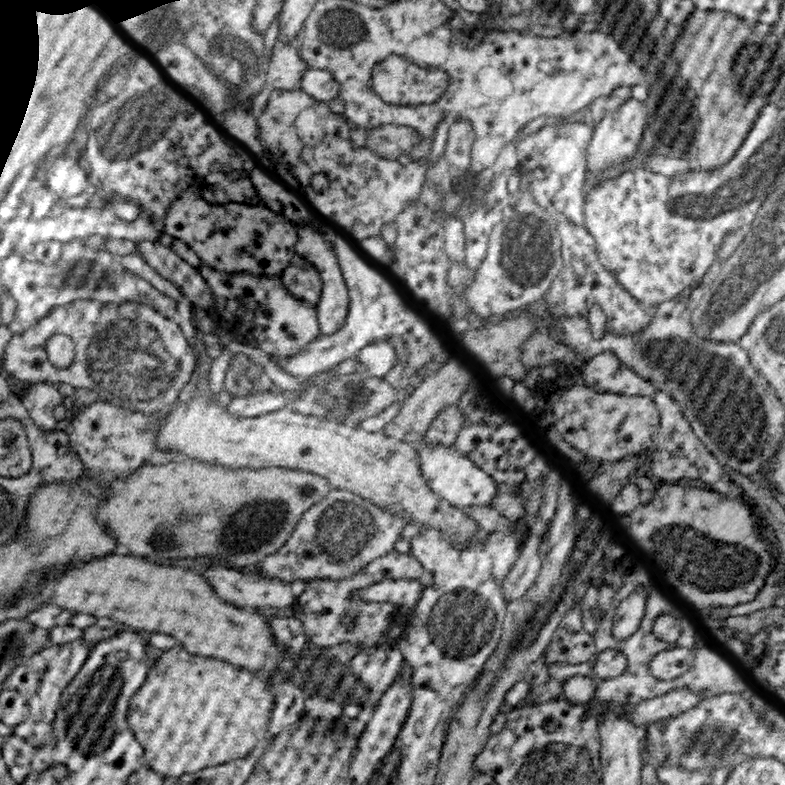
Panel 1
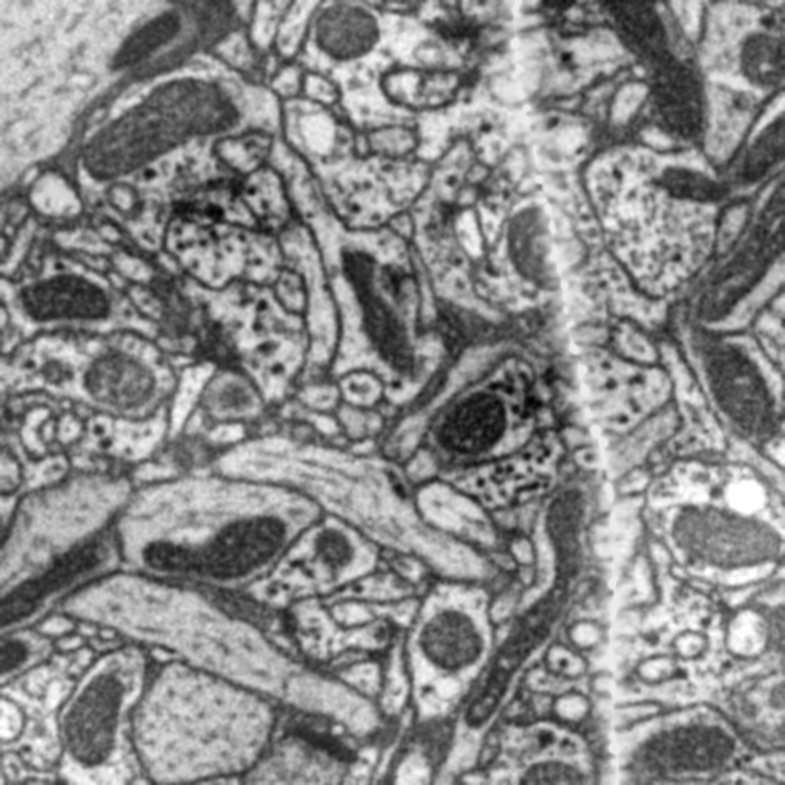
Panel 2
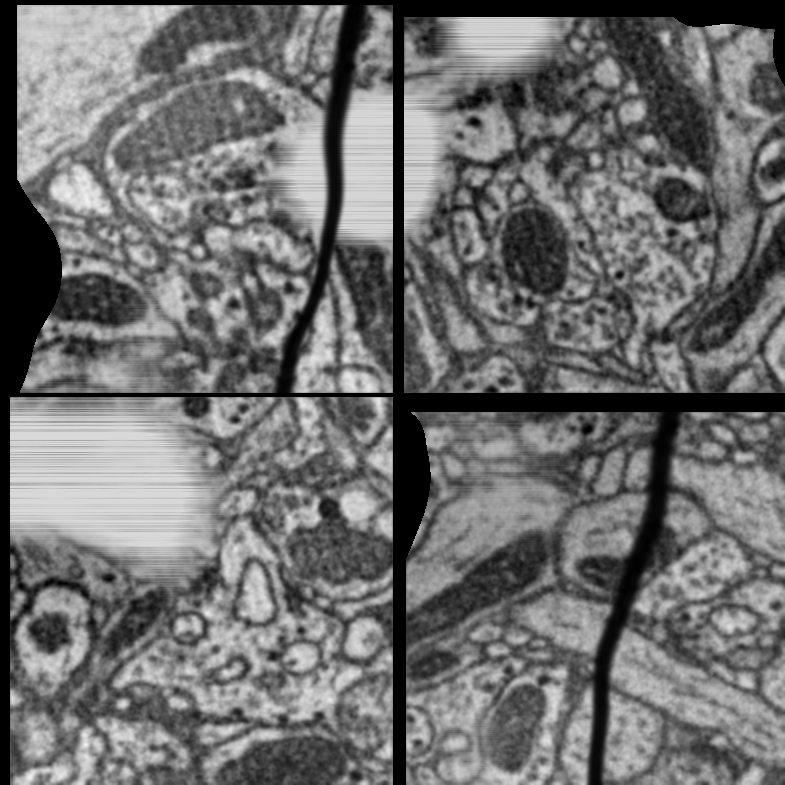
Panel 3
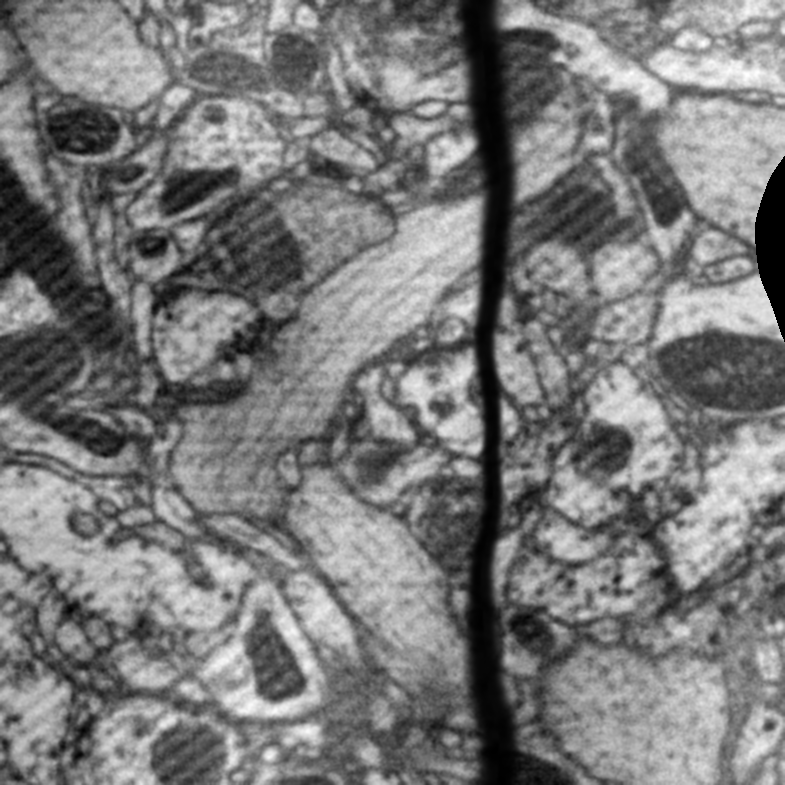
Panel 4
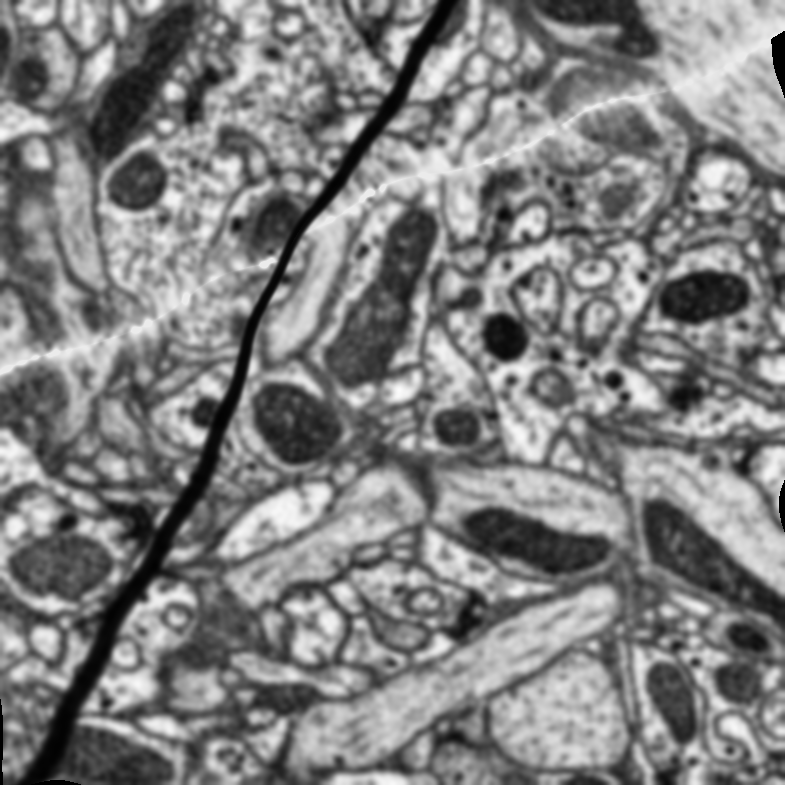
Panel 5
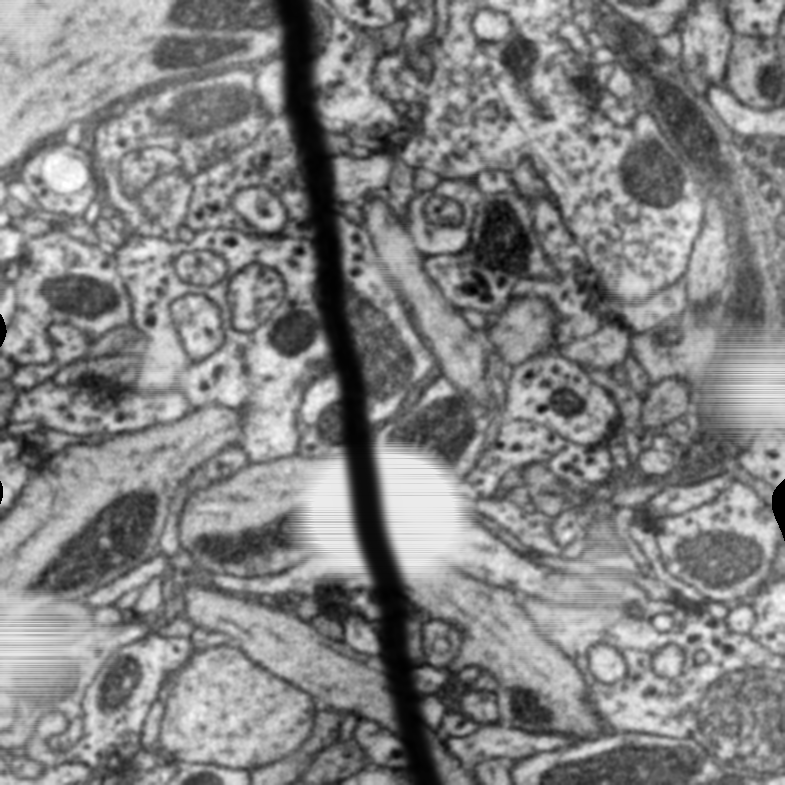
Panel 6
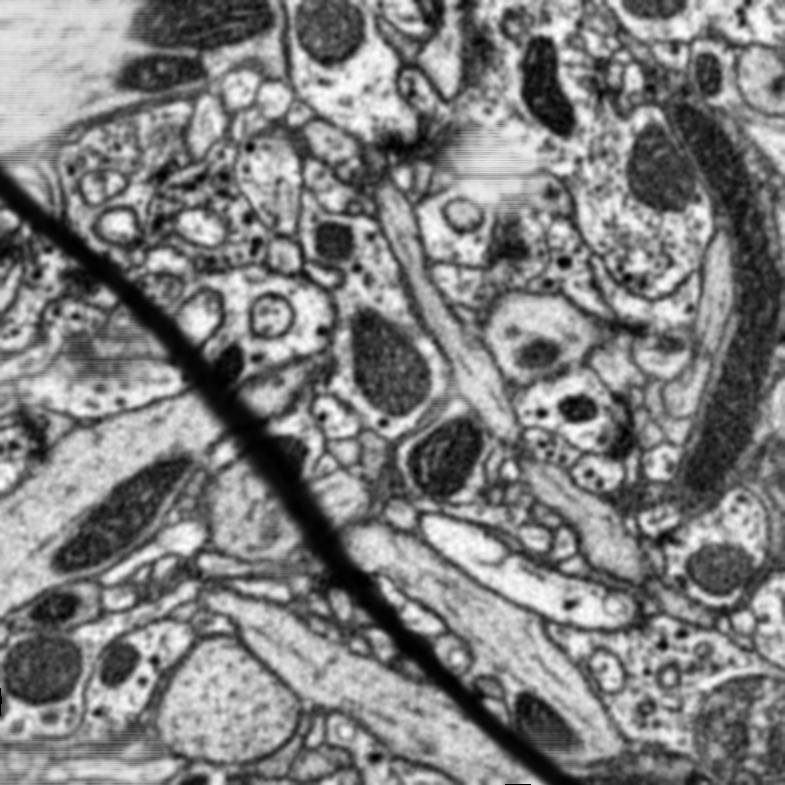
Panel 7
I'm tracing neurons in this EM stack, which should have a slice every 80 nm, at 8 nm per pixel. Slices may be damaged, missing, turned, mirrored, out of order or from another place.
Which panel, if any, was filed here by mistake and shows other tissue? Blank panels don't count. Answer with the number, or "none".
4

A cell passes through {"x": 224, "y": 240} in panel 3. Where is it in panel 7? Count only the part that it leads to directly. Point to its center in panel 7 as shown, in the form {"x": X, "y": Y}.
{"x": 202, "y": 228}

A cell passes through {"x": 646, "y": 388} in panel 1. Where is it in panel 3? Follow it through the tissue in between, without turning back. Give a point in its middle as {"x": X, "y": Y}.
{"x": 655, "y": 223}

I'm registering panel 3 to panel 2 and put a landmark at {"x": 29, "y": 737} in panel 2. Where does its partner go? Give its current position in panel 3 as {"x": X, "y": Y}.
{"x": 444, "y": 748}

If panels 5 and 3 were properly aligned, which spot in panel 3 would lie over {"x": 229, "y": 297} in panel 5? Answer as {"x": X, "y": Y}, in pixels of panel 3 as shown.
{"x": 560, "y": 303}

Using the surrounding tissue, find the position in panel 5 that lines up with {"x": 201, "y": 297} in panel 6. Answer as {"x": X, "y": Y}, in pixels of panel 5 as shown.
{"x": 590, "y": 300}

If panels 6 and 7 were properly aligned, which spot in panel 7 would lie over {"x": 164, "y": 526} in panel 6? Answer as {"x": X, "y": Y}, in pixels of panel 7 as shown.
{"x": 170, "y": 505}

